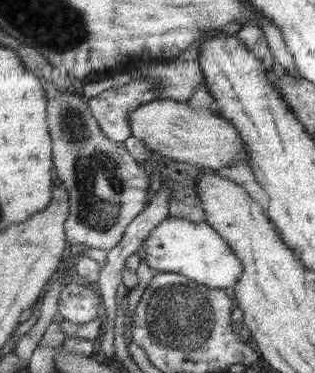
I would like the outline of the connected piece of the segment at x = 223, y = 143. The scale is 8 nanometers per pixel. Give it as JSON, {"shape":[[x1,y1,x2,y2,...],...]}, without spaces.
{"shape":[[159,98,143,105,137,106,129,113,130,137,141,141,143,146,151,152,156,152,172,161,195,164,203,168,212,170,226,170,230,163,247,162,247,154,243,148,243,140,239,138,239,133,230,122,219,118,217,114,207,112,207,110,195,110,188,103,174,102,165,98]]}

